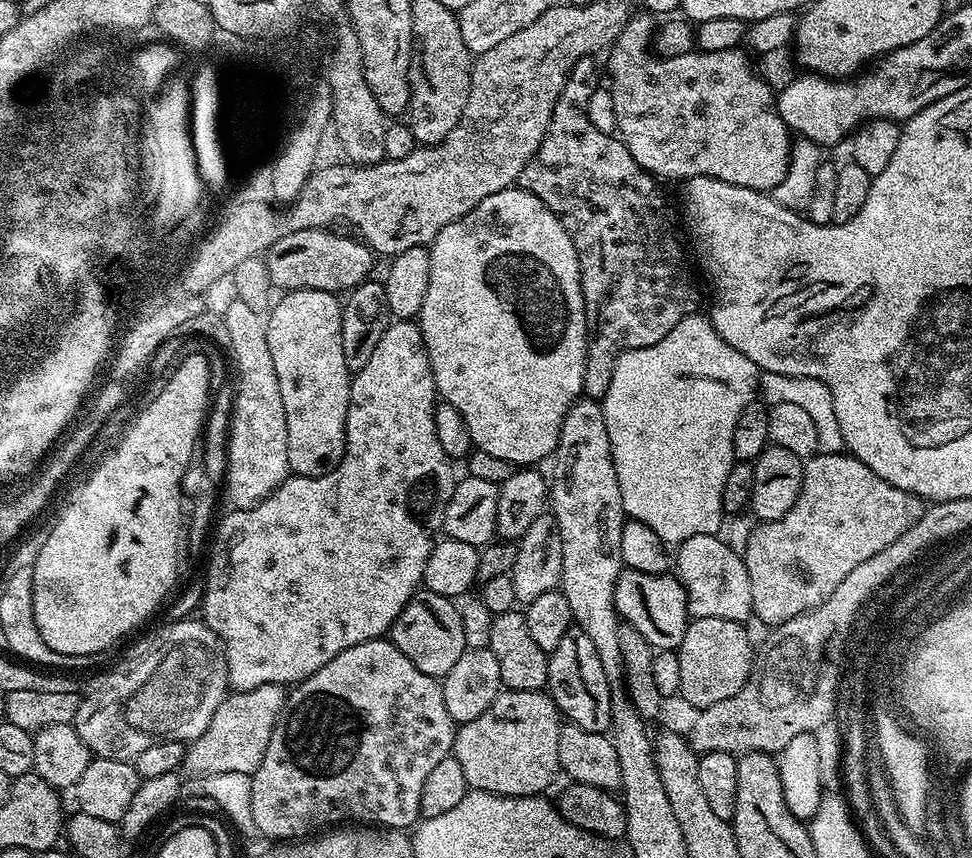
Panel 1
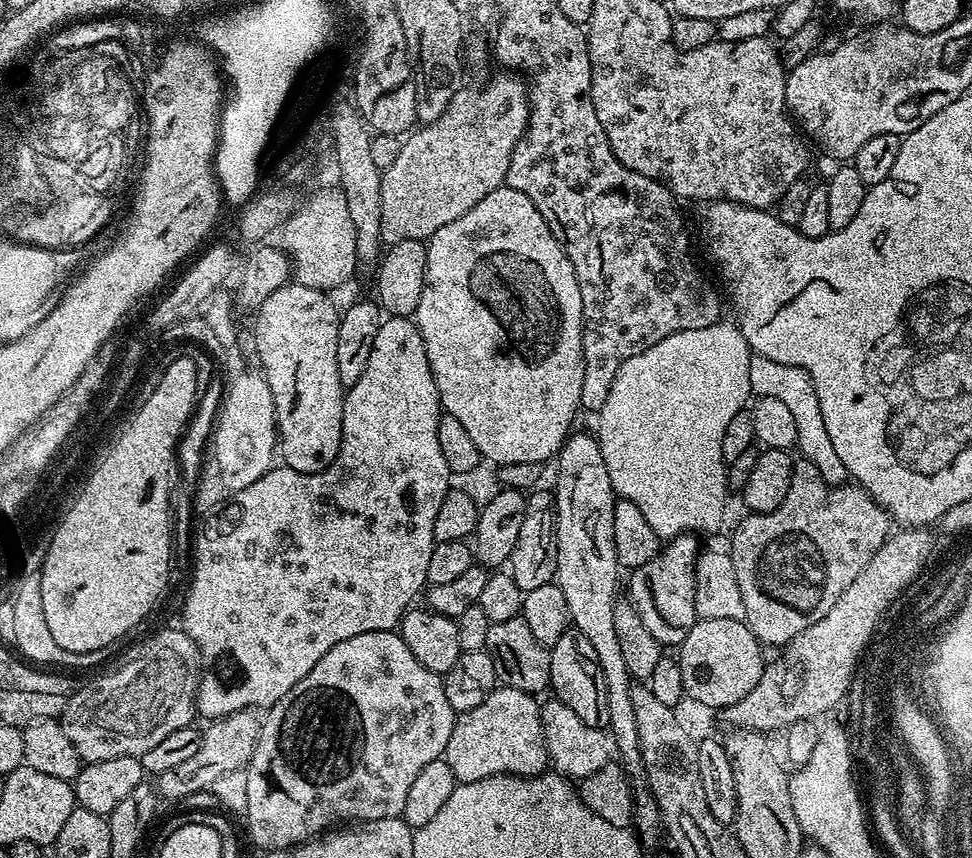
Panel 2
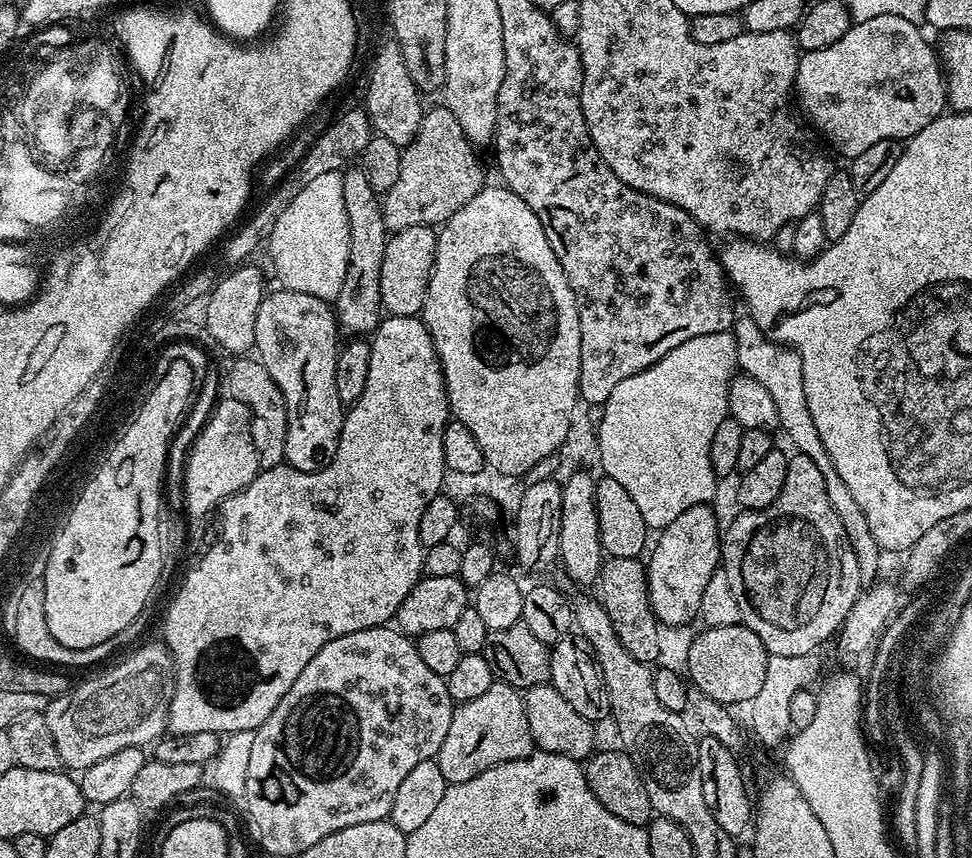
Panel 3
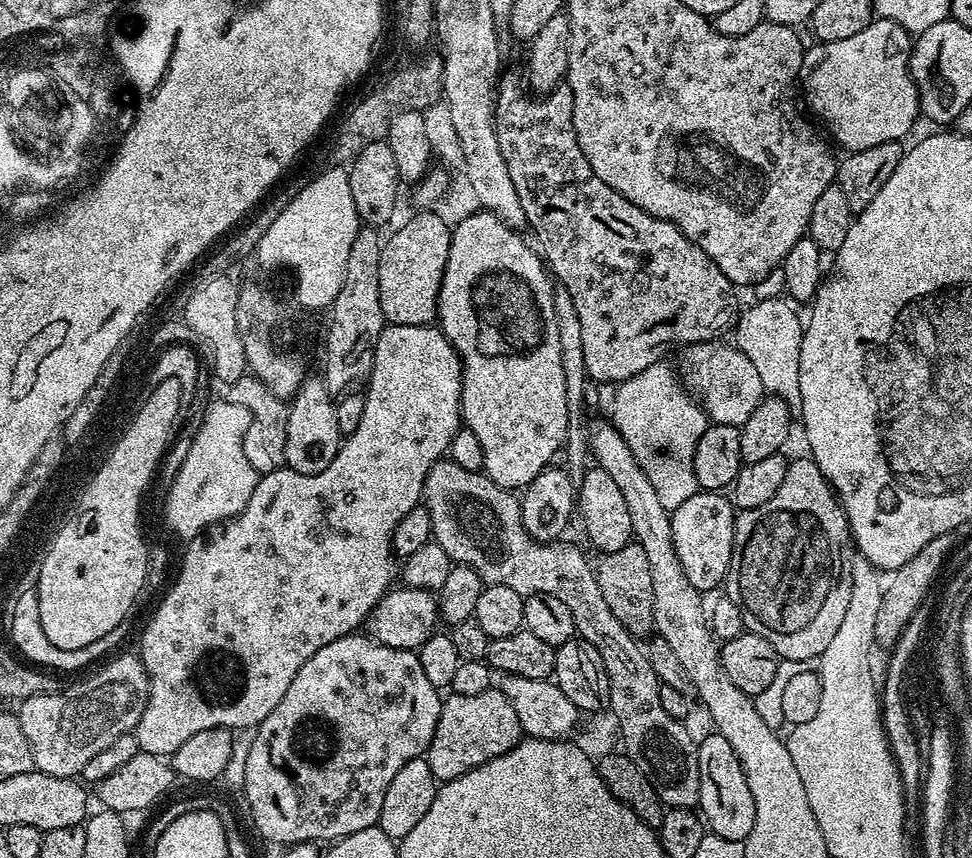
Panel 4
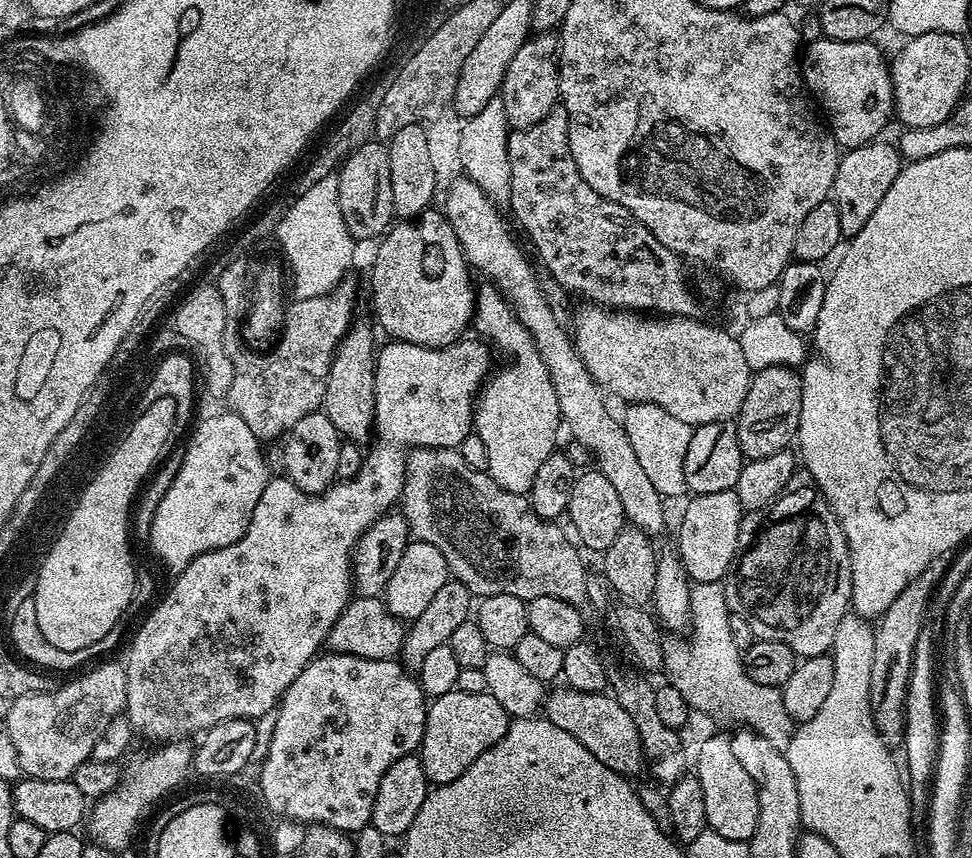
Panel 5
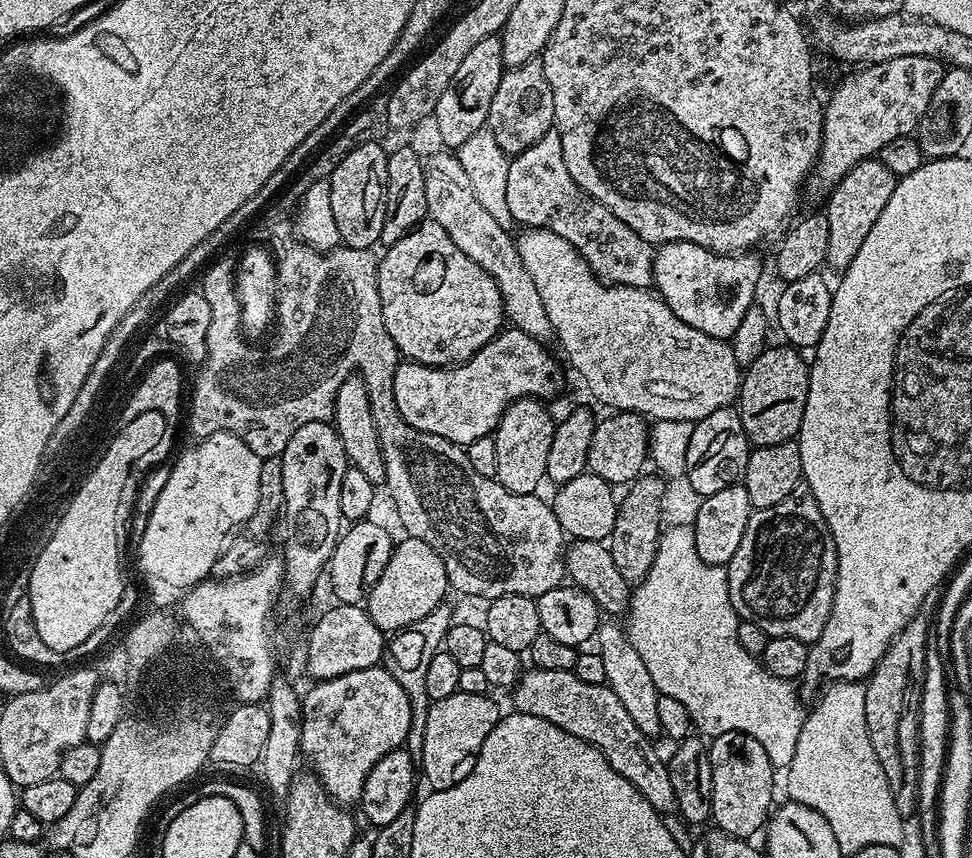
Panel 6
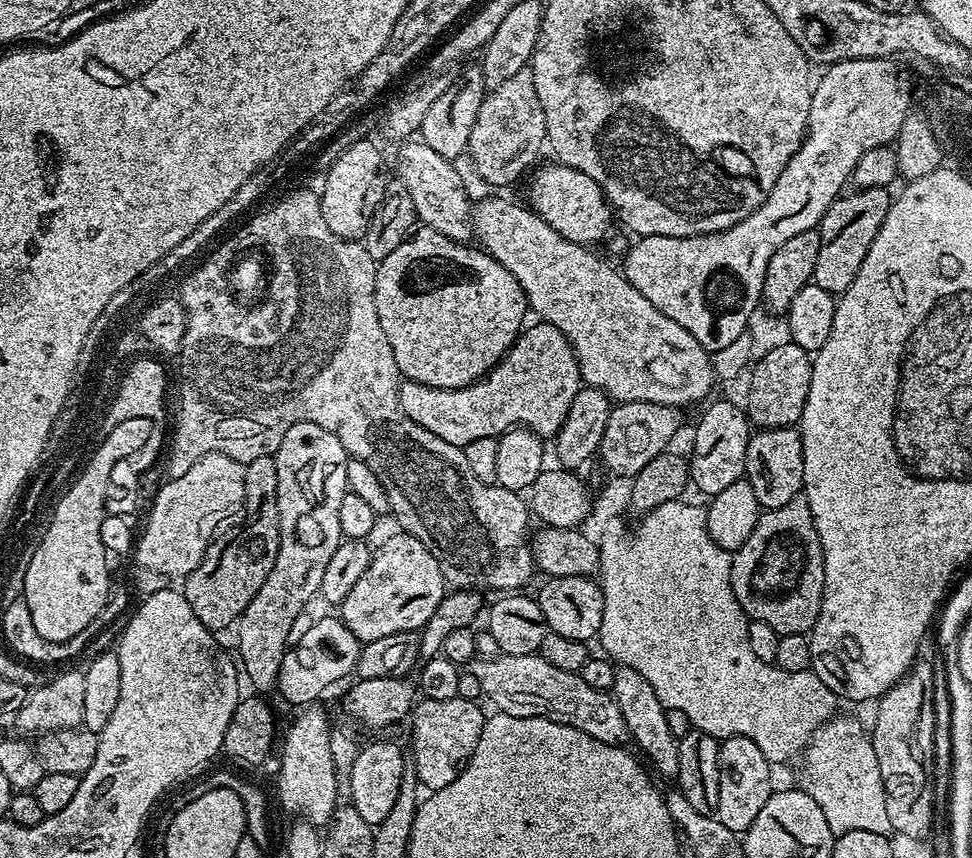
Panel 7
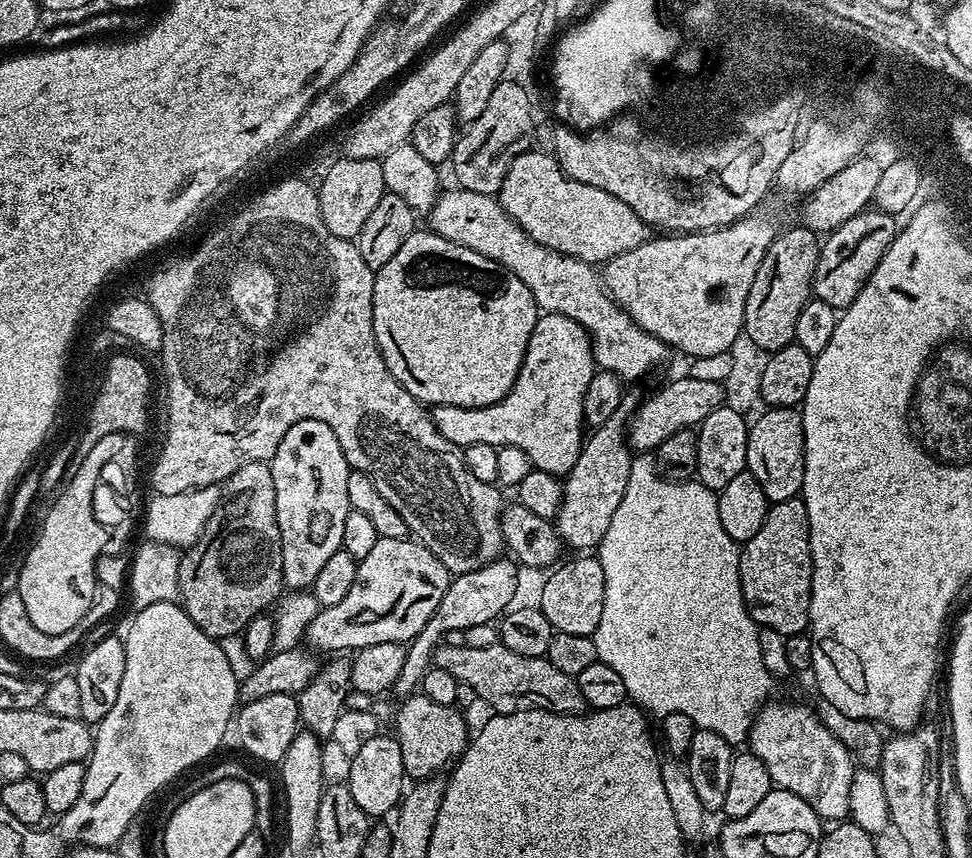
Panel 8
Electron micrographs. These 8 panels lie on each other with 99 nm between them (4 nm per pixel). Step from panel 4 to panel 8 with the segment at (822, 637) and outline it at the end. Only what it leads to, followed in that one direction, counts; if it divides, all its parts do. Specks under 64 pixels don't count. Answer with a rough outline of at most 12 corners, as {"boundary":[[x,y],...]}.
{"boundary":[[803,499],[769,507],[743,541],[757,626],[809,627],[812,555]]}

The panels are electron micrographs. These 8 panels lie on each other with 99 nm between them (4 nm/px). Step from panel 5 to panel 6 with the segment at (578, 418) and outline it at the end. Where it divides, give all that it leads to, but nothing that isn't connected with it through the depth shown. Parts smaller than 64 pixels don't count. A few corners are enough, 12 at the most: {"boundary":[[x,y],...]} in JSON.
{"boundary":[[456,156],[425,159],[427,217],[494,278],[507,321],[554,334],[513,235]]}

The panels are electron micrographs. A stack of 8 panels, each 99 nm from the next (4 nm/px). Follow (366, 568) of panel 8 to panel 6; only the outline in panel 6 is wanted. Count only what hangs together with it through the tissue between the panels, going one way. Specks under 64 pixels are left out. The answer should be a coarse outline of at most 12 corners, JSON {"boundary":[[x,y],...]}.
{"boundary":[[408,536],[367,594],[391,634],[426,618],[449,592],[442,558]]}

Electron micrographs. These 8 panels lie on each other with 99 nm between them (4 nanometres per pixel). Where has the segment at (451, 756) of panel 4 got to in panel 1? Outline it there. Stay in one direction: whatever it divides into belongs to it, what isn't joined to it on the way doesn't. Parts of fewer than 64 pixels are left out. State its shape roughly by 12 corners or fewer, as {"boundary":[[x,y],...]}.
{"boundary":[[502,690],[457,727],[469,789],[539,796],[560,772],[547,691]]}

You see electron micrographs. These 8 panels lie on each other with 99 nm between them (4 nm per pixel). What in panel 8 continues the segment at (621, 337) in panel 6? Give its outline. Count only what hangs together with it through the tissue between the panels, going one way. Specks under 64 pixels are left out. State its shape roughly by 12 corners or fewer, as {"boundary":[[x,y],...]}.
{"boundary":[[496,196],[437,197],[427,227],[522,278],[583,326],[597,369],[642,379],[670,355],[593,265],[534,242]]}

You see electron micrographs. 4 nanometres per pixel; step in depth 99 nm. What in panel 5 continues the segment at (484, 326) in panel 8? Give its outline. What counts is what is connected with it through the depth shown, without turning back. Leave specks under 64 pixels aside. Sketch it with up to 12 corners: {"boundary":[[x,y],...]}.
{"boundary":[[445,213],[393,223],[372,264],[392,340],[445,348],[476,288]]}

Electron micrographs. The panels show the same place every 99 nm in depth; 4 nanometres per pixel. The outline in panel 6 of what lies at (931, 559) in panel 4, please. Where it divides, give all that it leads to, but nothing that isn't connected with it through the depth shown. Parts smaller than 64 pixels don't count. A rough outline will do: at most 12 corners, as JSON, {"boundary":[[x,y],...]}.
{"boundary":[[930,616],[889,642],[864,684],[866,730],[905,818],[920,799]]}

